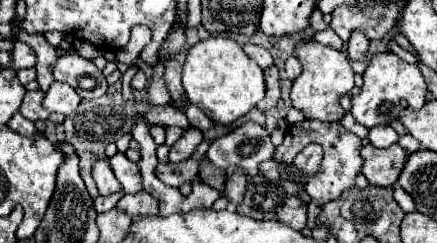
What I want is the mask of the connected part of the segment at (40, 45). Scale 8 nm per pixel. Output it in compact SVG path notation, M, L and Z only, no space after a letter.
M18 31L16 37L18 37L20 41L24 41L24 43L28 43L28 45L36 51L36 57L38 57L38 63L36 63L38 77L36 77L36 81L38 81L40 89L46 91L46 89L52 85L52 81L54 81L52 69L54 69L56 59L58 59L56 49L44 39L44 35L28 35L28 33L24 33L24 31Z

